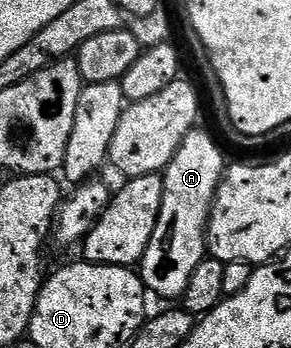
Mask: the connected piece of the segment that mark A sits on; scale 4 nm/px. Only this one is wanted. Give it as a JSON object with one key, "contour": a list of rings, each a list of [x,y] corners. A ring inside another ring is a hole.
{"contour":[[[195,127],[180,143],[174,158],[162,173],[164,183],[164,199],[160,203],[160,219],[156,219],[156,231],[152,231],[152,239],[144,251],[140,262],[140,276],[143,285],[151,294],[158,297],[181,298],[182,292],[188,287],[188,279],[192,279],[192,271],[200,267],[200,263],[208,255],[206,248],[206,225],[210,222],[210,209],[214,206],[214,196],[222,182],[222,177],[228,168],[228,160],[222,154],[220,146],[214,142],[210,133],[205,133],[202,127]]]}

